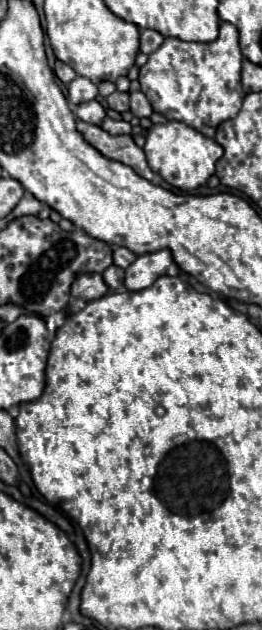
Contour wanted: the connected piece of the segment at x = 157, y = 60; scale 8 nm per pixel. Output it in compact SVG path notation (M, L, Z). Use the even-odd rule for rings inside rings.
M221 23L219 37L211 43L187 43L167 37L141 67L139 83L153 111L165 115L169 121L181 121L193 129L201 129L203 125L217 127L233 119L241 109L245 97L241 87L241 63L243 55L237 29L231 23Z

